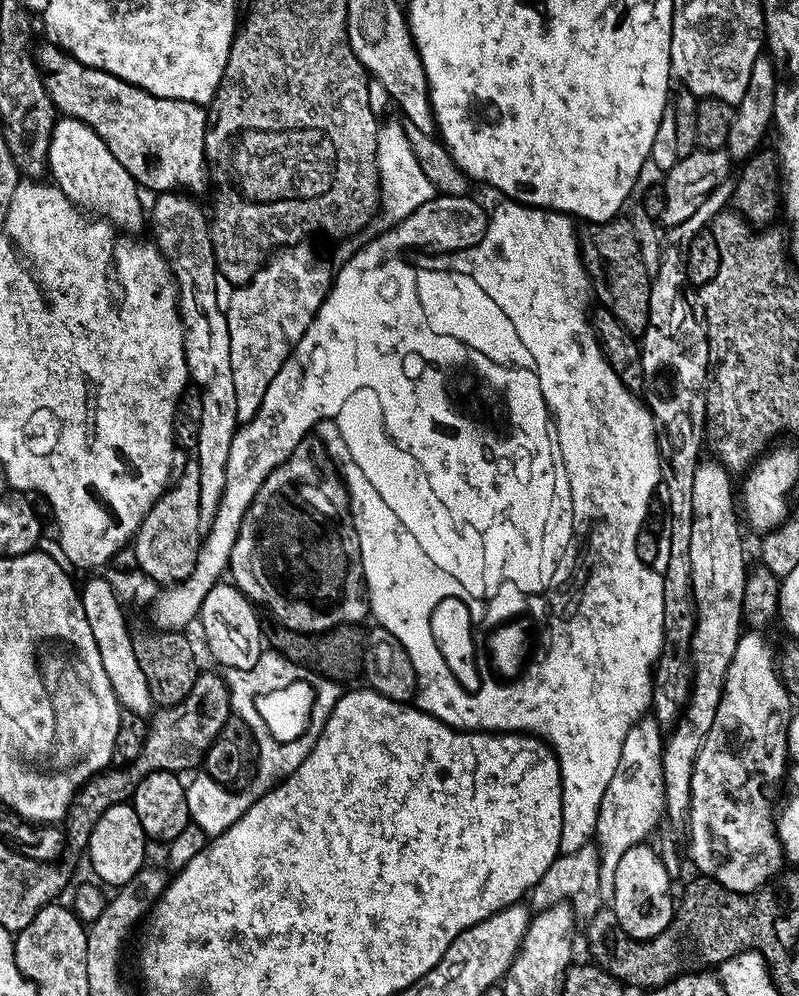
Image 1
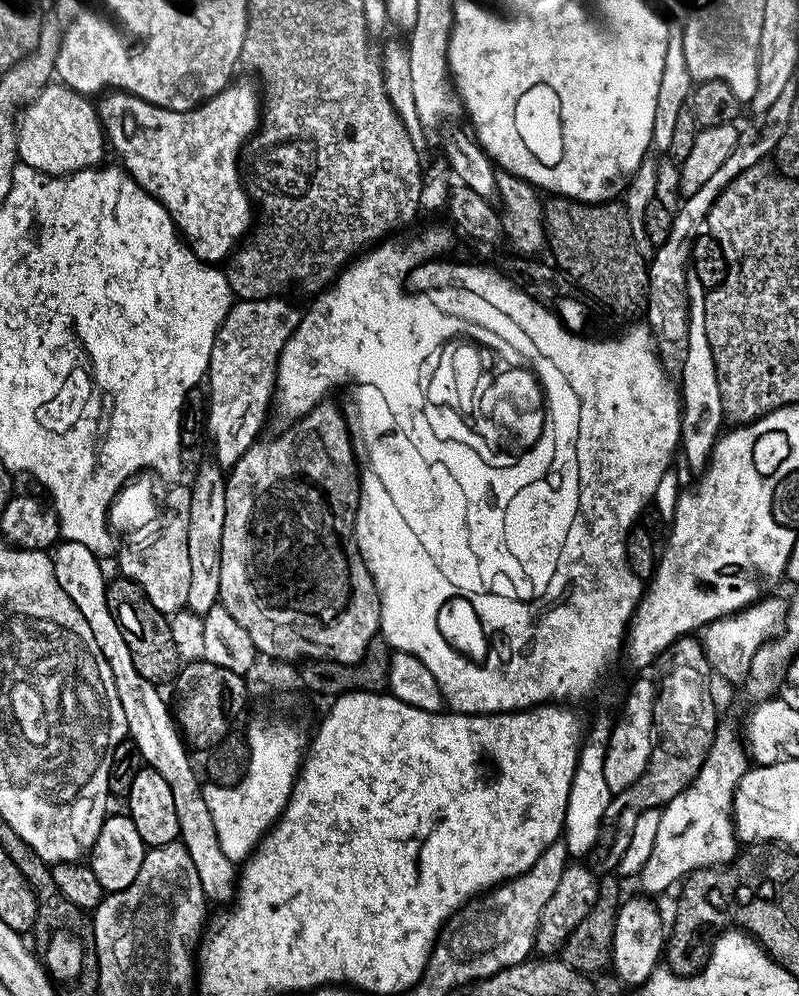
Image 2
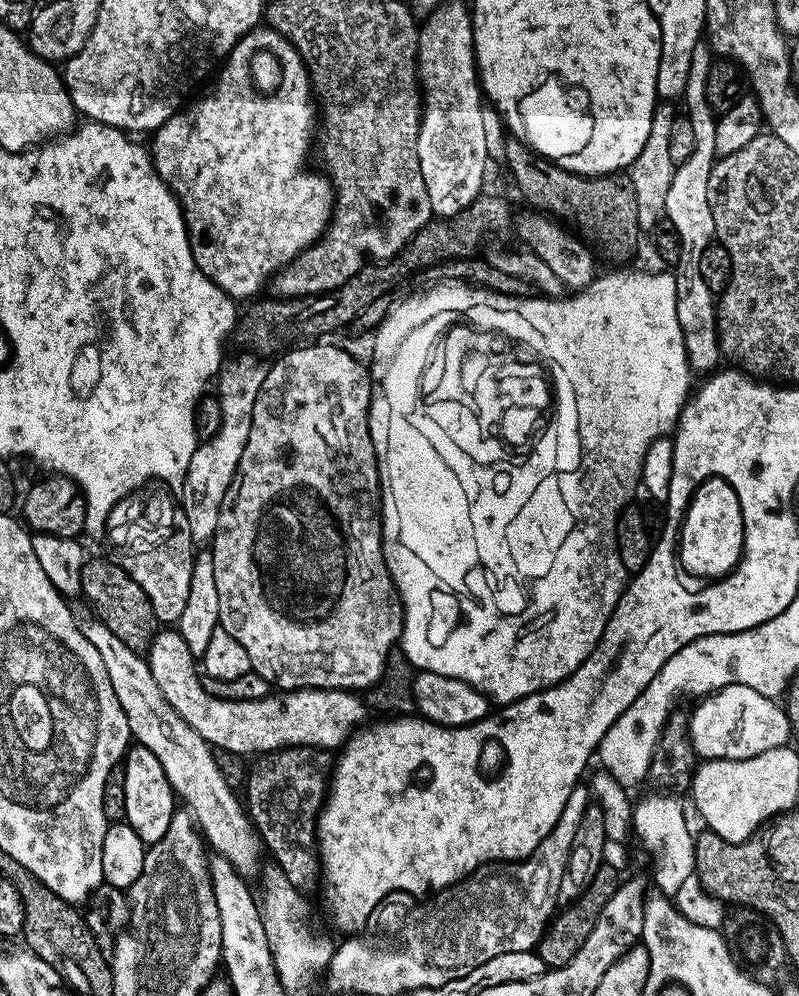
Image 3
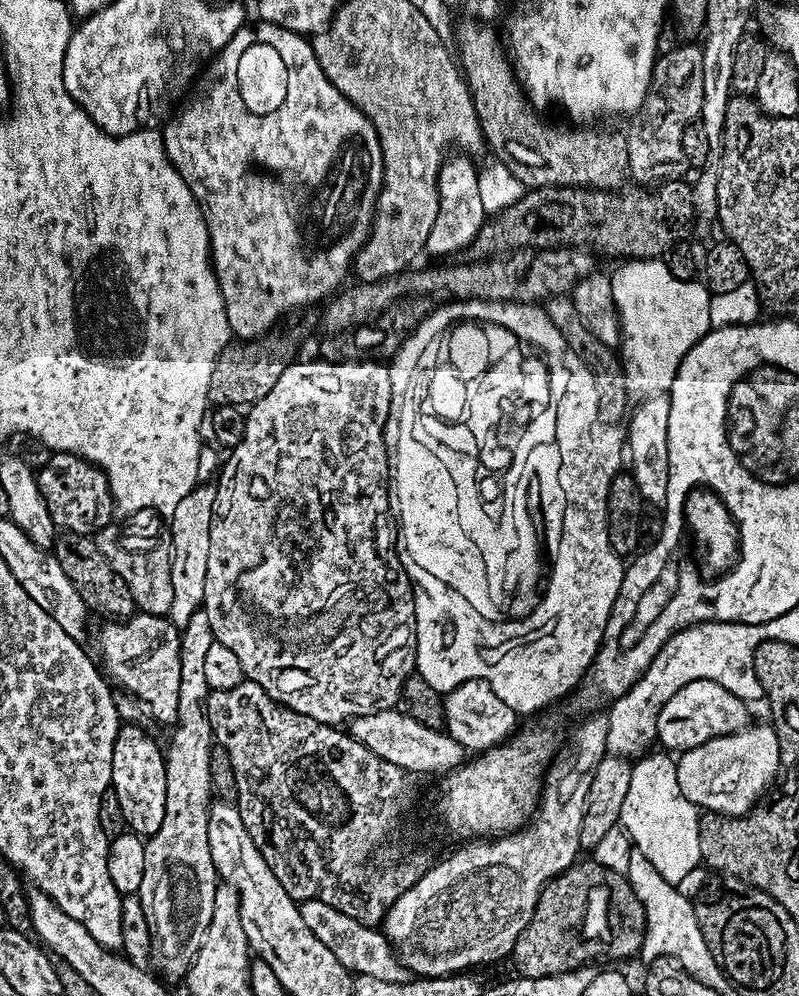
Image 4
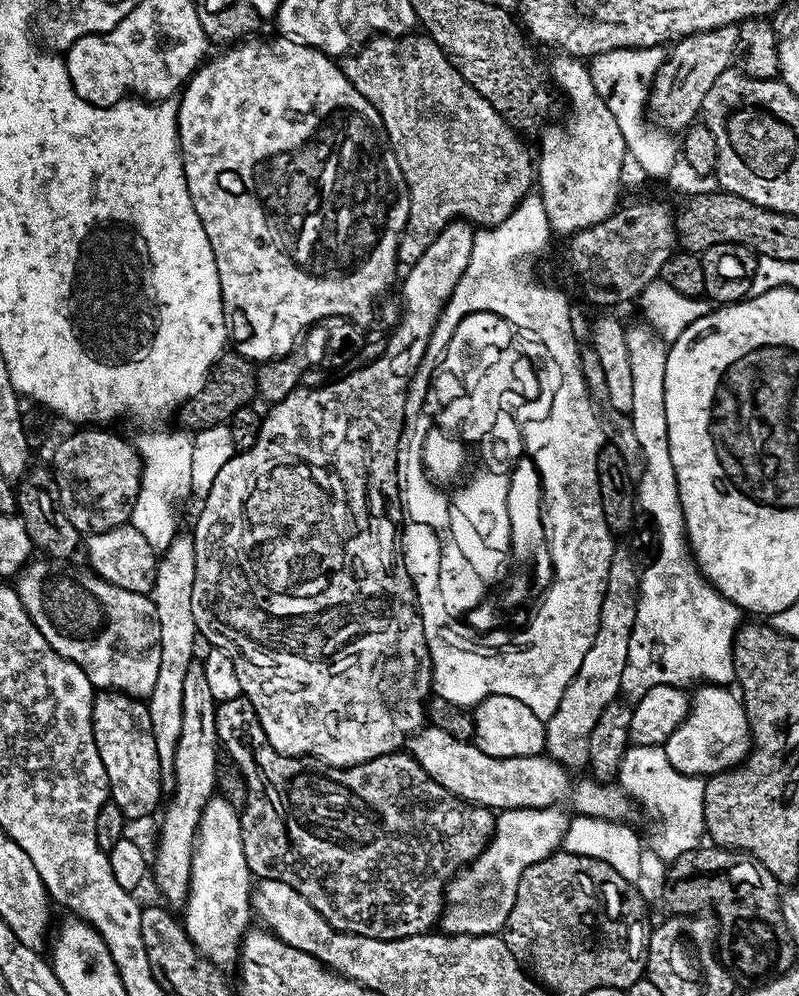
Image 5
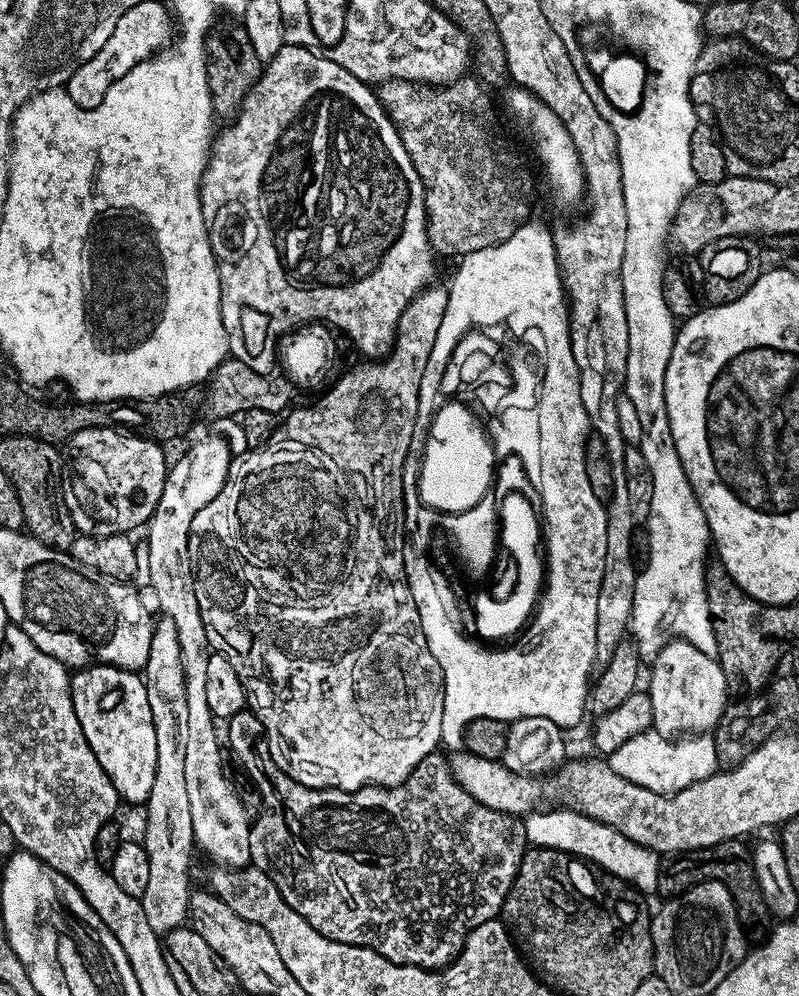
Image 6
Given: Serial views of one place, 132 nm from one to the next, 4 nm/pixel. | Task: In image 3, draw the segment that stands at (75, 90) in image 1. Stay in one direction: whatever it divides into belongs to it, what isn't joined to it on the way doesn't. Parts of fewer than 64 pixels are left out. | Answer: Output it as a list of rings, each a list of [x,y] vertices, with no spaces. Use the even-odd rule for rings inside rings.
[[[257,26],[232,47],[231,54],[223,61],[223,68],[224,77],[217,82],[216,89],[209,96],[202,97],[189,112],[181,110],[174,113],[161,128],[156,129],[151,137],[153,140],[152,144],[150,143],[150,155],[157,174],[162,178],[162,182],[166,182],[168,189],[175,194],[180,209],[184,211],[184,224],[188,228],[190,250],[194,254],[194,262],[198,270],[202,270],[202,274],[206,274],[210,282],[217,284],[233,300],[248,302],[257,295],[255,292],[263,284],[265,287],[281,268],[287,268],[301,252],[305,252],[311,244],[315,244],[324,235],[324,230],[332,219],[334,189],[327,175],[320,173],[319,176],[318,173],[308,169],[308,151],[311,148],[313,151],[314,148],[312,127],[317,127],[318,124],[318,108],[314,103],[310,73],[304,69],[302,58],[294,50],[292,43],[270,27]]]

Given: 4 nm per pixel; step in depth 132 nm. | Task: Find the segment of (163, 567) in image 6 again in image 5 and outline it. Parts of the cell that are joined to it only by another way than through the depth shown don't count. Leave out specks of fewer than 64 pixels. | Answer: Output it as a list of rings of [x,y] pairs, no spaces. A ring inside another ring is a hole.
[[[218,794],[213,795],[212,799],[204,804],[200,825],[196,831],[196,849],[192,851],[192,873],[188,887],[188,900],[182,909],[182,923],[194,946],[200,951],[200,955],[217,966],[237,963],[240,941],[243,940],[244,933],[249,931],[248,919],[253,919],[254,916],[251,902],[253,887],[254,875],[247,866],[242,846],[240,812],[234,806],[230,806],[226,798]]]

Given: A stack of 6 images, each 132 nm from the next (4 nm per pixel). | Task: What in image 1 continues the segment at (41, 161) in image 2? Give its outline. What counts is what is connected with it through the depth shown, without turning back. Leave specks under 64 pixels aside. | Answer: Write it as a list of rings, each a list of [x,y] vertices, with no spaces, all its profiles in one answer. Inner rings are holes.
[[[57,119],[50,138],[48,172],[51,183],[60,188],[62,194],[66,194],[66,198],[70,198],[70,202],[85,213],[95,214],[97,217],[111,222],[120,230],[140,228],[143,224],[145,227],[146,204],[140,201],[140,195],[142,195],[140,185],[126,170],[126,166],[122,166],[122,162],[118,162],[118,158],[114,158],[114,154],[110,154],[106,142],[102,142],[102,138],[98,138],[98,134],[94,130],[90,130],[88,124],[84,124],[80,120]]]

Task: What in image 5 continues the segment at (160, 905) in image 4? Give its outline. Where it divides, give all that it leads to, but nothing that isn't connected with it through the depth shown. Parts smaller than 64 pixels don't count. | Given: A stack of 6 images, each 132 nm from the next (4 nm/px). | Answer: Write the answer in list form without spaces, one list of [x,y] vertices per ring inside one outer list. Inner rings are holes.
[[[193,662],[186,670],[186,679],[182,686],[182,734],[178,734],[178,746],[174,754],[170,785],[172,801],[169,802],[168,809],[164,812],[164,821],[160,824],[156,860],[154,856],[154,863],[150,868],[151,879],[156,879],[156,888],[164,895],[163,903],[176,910],[183,909],[188,900],[196,831],[205,802],[212,799],[216,792],[216,748],[218,752],[222,744],[222,736],[216,733],[216,709],[218,703],[210,694],[203,663]]]

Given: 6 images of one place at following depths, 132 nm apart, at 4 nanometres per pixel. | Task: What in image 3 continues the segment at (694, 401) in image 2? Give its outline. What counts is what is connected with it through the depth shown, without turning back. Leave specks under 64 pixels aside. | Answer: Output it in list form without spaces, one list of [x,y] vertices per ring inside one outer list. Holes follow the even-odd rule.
[[[705,42],[694,46],[687,78],[686,90],[682,97],[685,104],[684,114],[690,118],[694,133],[694,150],[686,162],[675,167],[672,183],[666,194],[664,214],[669,224],[679,236],[679,260],[674,265],[673,276],[676,279],[676,305],[678,306],[678,326],[682,326],[684,345],[688,355],[688,367],[693,373],[708,374],[721,363],[720,333],[716,331],[717,297],[702,280],[701,258],[706,246],[713,243],[716,227],[709,204],[709,178],[717,155],[716,121],[717,115],[706,98],[706,77],[709,67],[714,63],[711,47]]]

